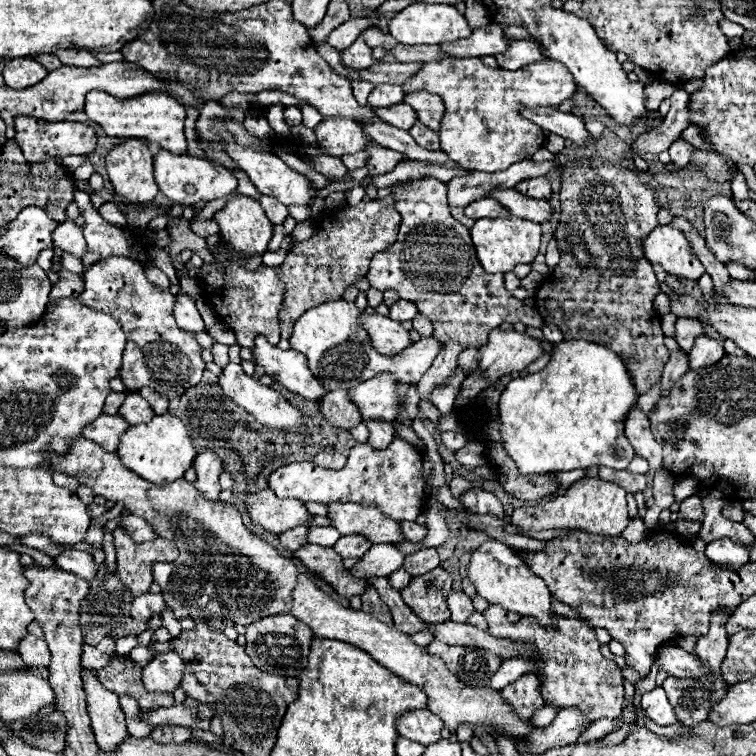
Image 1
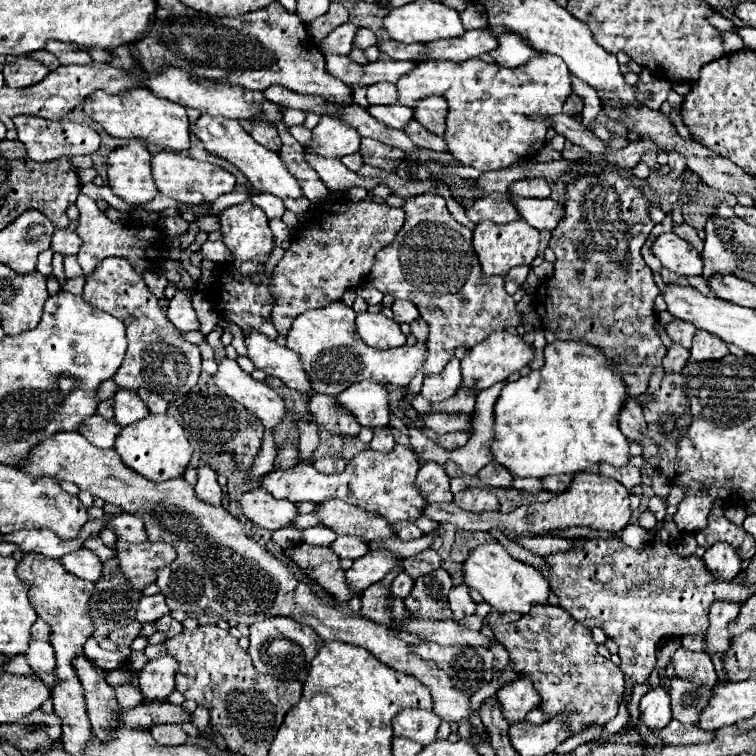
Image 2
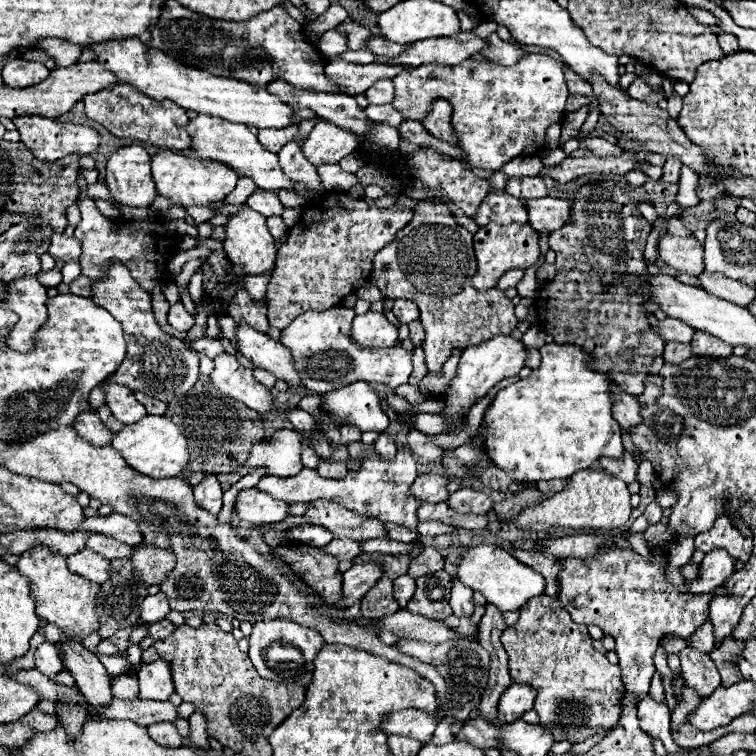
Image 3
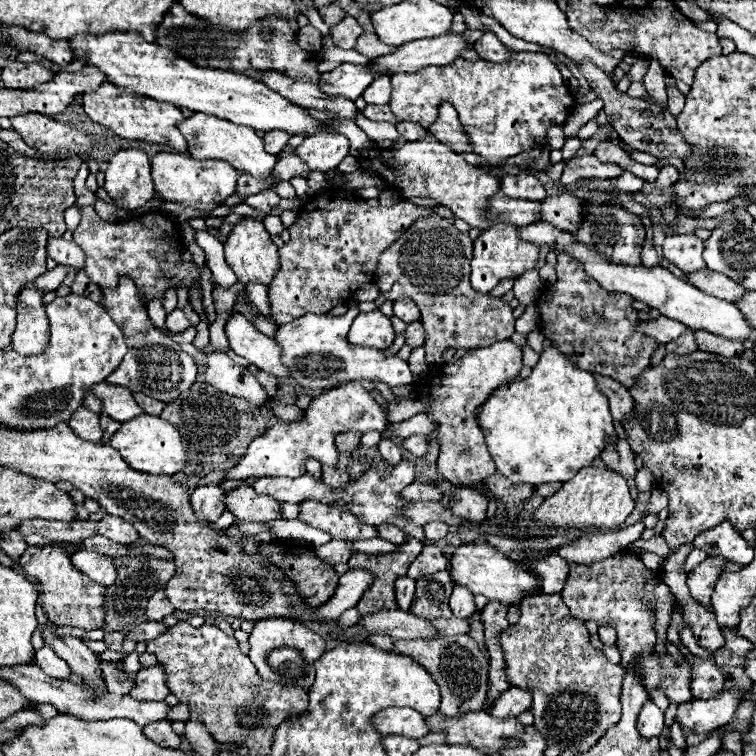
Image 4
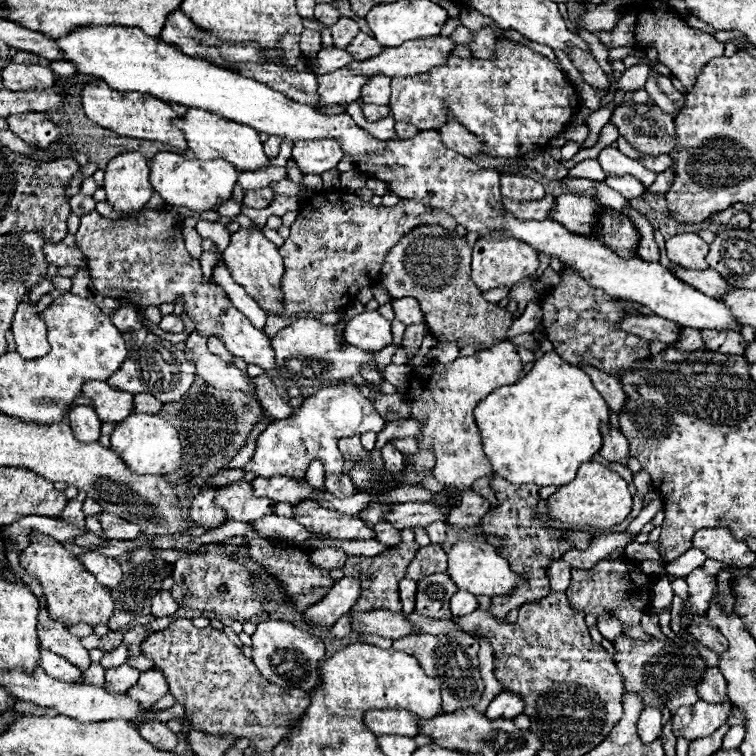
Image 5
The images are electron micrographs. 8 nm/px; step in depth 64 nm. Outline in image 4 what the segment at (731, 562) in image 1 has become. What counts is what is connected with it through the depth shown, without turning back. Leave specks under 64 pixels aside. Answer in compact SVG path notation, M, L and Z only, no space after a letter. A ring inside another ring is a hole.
M708 556L700 566L696 566L690 574L688 574L688 586L690 586L690 594L692 598L704 606L710 608L712 602L712 592L716 586L716 580L720 576L720 572L724 570L726 560L724 558L716 558L716 556Z

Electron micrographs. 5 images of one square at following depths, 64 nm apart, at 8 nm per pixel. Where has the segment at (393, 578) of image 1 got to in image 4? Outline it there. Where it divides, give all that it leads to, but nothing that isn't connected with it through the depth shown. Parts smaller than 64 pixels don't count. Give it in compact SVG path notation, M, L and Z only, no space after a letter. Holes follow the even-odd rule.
M404 576L396 580L396 600L398 600L398 606L404 608L404 612L410 612L410 606L414 600L414 586L416 586L416 580L412 578Z

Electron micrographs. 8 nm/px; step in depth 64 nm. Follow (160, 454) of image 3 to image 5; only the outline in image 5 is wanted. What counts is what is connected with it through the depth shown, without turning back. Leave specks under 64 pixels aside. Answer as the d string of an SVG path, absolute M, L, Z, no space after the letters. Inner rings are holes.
M132 414L116 424L112 438L112 450L122 462L136 474L170 474L180 466L180 438L172 424L156 414Z

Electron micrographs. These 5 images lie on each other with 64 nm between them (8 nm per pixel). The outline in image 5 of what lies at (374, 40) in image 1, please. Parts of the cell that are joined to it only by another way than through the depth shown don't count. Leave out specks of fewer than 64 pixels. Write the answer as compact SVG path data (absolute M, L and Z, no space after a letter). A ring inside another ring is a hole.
M340 18L334 26L330 26L330 32L332 32L332 38L334 38L334 46L336 48L346 48L348 42L354 40L354 36L360 32L356 22L352 18Z

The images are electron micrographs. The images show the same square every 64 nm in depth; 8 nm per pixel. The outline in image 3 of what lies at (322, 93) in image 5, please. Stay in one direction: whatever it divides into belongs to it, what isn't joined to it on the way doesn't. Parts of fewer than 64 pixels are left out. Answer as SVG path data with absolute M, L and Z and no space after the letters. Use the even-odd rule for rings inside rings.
M334 60L326 64L326 76L332 84L340 86L342 94L358 96L360 92L368 90L374 82L382 78L394 78L400 74L404 66L388 66L388 64L350 64L344 60Z

